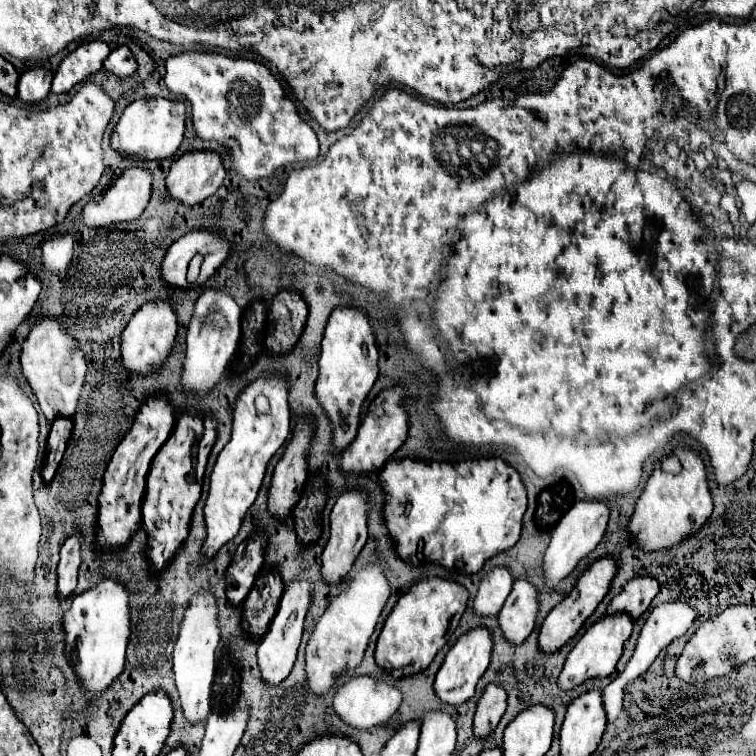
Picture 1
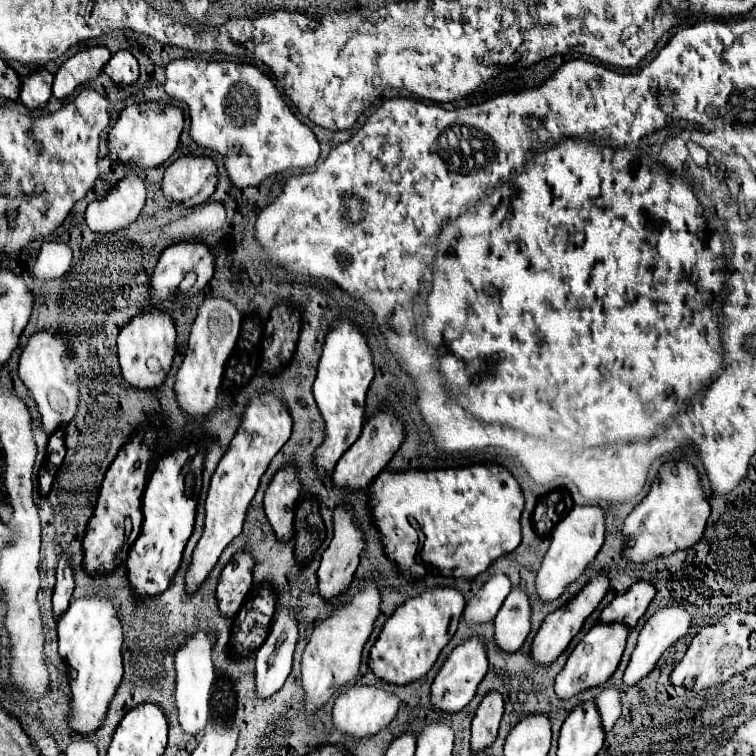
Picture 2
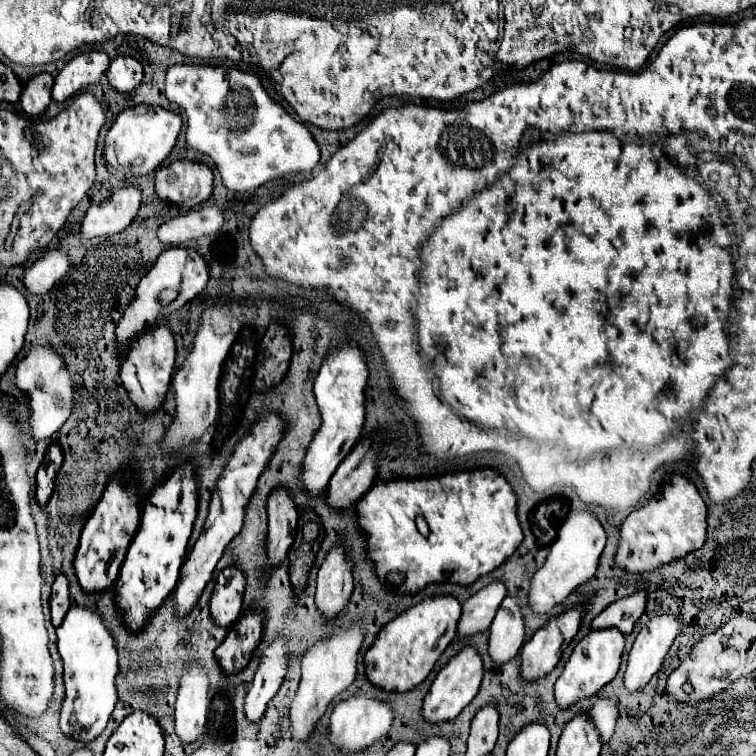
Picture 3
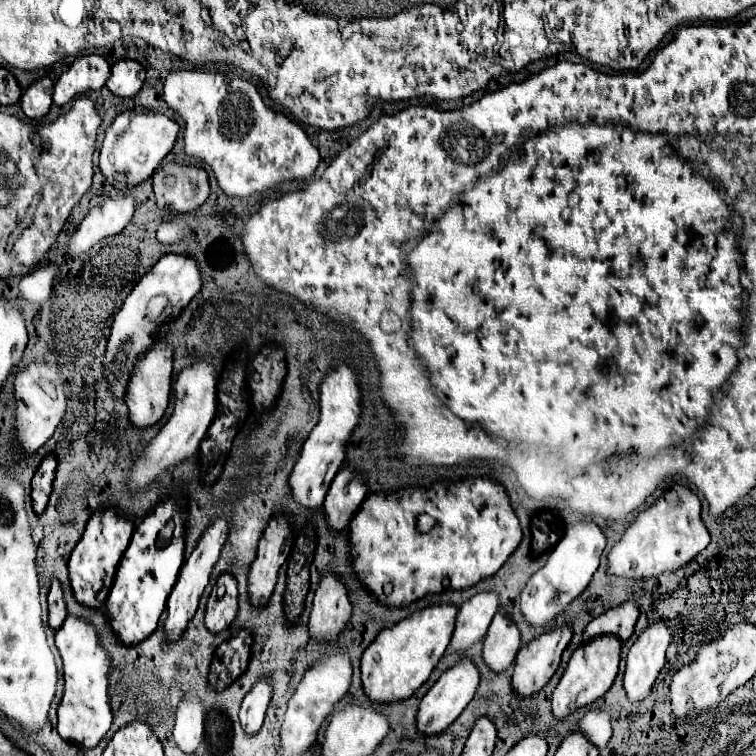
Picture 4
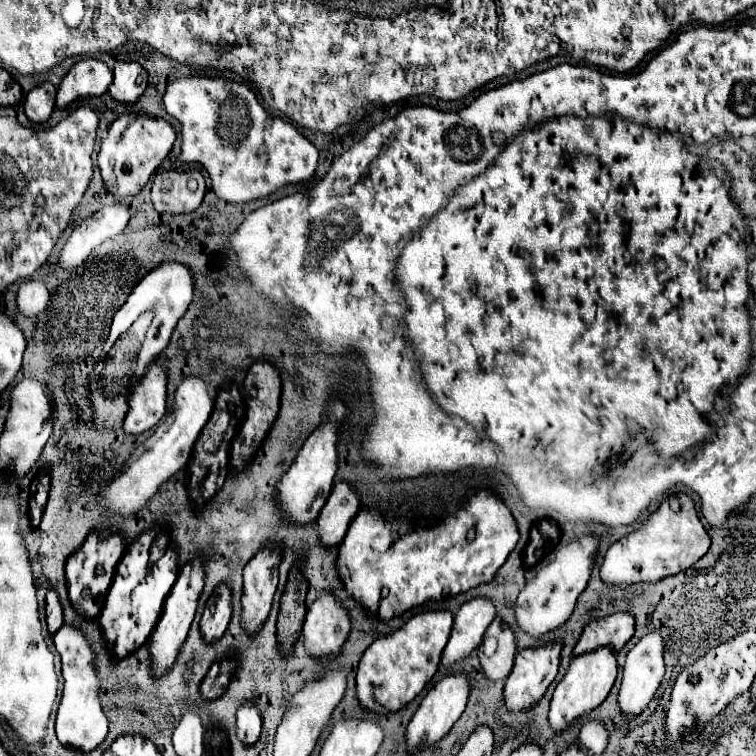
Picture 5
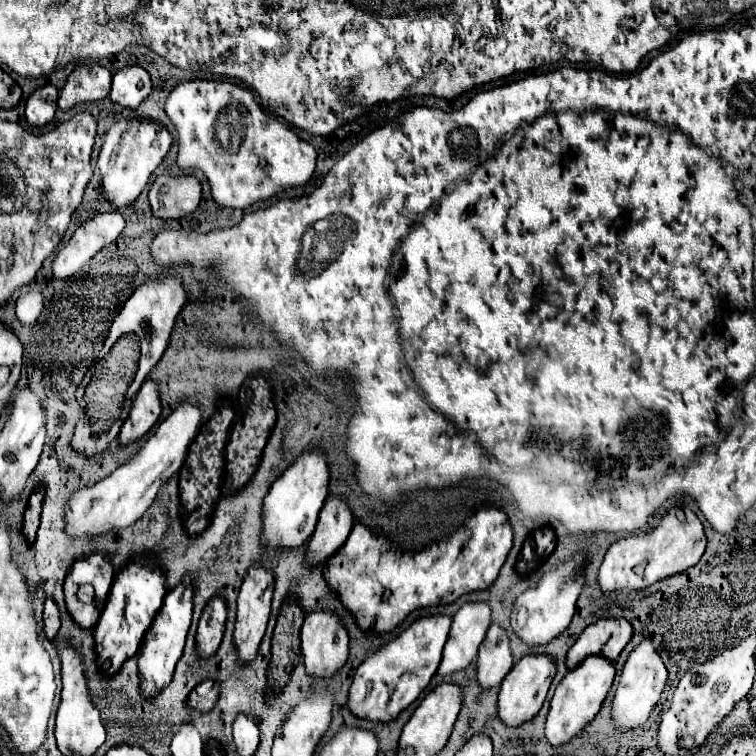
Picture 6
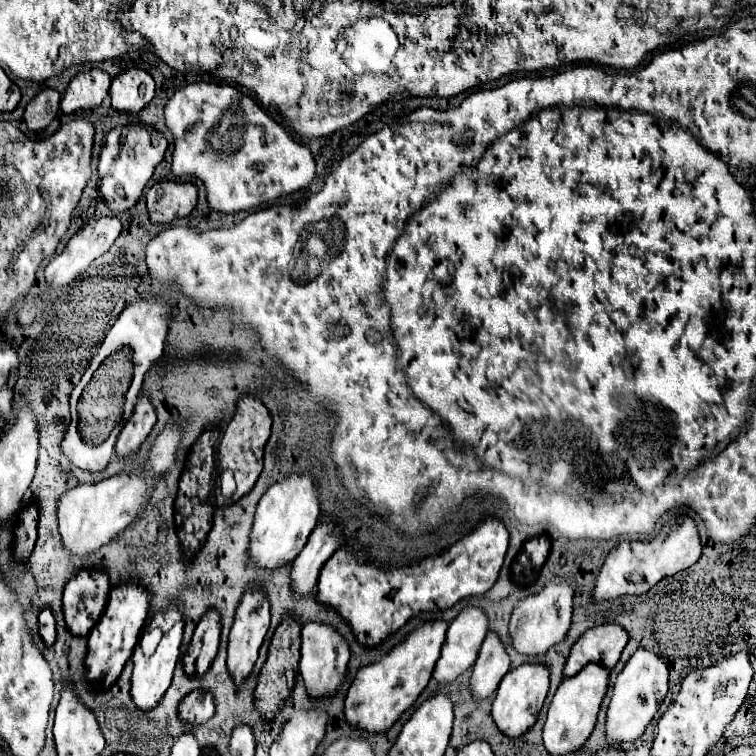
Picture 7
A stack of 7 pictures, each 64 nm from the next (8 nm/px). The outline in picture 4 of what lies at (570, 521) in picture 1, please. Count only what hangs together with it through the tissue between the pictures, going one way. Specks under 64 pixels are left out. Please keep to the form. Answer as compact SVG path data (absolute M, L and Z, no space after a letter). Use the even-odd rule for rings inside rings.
M580 520L568 524L560 542L552 548L548 562L528 580L520 596L524 618L534 626L544 626L546 622L554 620L556 614L562 612L568 606L568 602L572 602L588 586L594 572L598 570L604 546L606 546L606 536L600 530L600 526L596 526L592 520Z

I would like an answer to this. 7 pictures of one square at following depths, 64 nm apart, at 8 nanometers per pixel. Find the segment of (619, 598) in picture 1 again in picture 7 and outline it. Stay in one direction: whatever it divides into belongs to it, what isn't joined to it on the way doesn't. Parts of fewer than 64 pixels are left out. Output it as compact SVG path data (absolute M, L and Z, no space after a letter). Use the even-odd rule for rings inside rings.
M600 624L586 630L570 650L564 676L574 676L588 662L614 668L626 644L628 632L620 624Z

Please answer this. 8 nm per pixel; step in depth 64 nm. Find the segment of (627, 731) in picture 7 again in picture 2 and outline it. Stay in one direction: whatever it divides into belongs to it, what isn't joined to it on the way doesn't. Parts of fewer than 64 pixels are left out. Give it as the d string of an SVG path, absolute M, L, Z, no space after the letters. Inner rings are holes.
M680 606L658 608L640 630L638 644L632 652L632 658L622 678L624 684L636 684L640 678L644 678L654 668L662 652L670 648L678 638L688 634L690 624L692 614L686 608Z

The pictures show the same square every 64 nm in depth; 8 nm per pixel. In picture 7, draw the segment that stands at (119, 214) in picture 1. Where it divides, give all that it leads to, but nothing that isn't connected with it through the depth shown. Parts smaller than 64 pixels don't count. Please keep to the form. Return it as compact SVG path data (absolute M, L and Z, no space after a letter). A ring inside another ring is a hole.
M104 216L104 218L98 218L98 220L90 220L84 228L80 228L66 244L66 248L54 256L50 260L50 264L46 266L44 274L46 274L46 280L48 284L52 286L66 286L70 284L76 276L80 276L96 258L100 258L102 254L106 254L110 250L110 246L114 244L114 240L120 236L122 232L122 222L118 216Z

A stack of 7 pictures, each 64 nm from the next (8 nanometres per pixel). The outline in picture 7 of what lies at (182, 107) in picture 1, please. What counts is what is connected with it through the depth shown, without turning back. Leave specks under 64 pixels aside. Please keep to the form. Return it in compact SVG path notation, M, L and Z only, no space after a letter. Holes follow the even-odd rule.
M144 124L116 126L108 132L102 152L100 152L98 174L100 174L102 200L114 214L126 212L138 202L144 186L148 184L148 180L154 174L154 168L162 162L166 148L168 148L166 136L162 132L158 132L156 128L150 128Z

